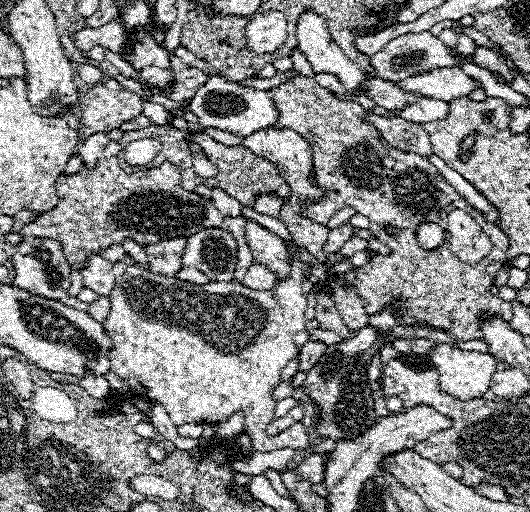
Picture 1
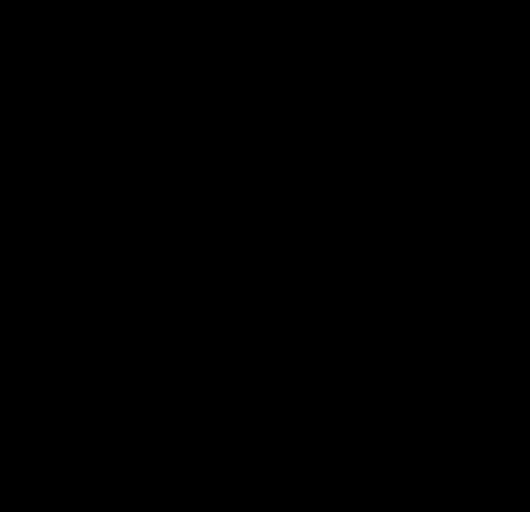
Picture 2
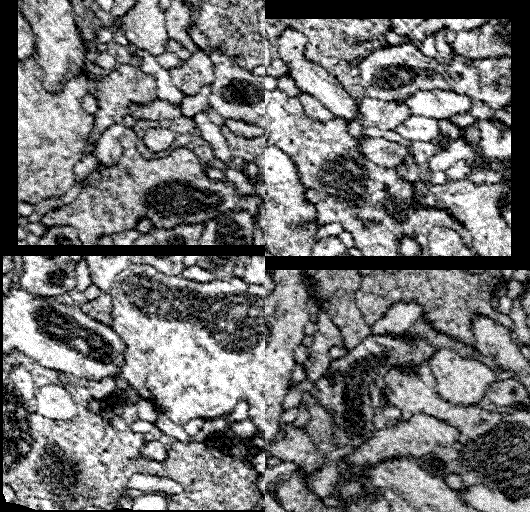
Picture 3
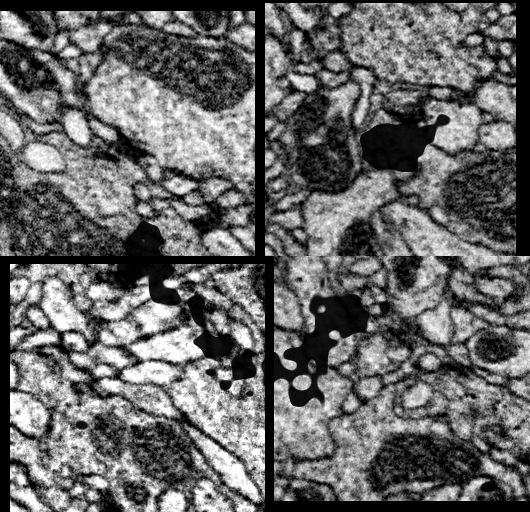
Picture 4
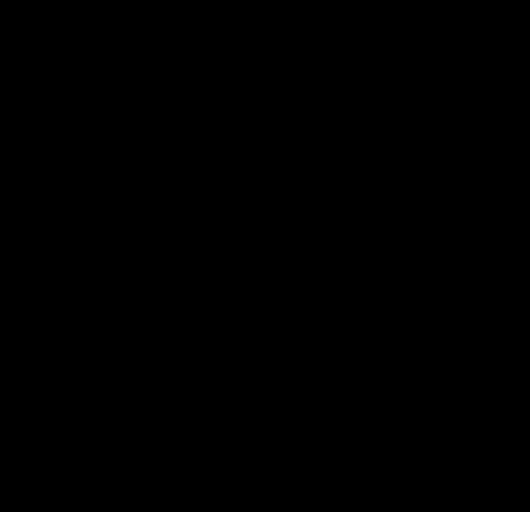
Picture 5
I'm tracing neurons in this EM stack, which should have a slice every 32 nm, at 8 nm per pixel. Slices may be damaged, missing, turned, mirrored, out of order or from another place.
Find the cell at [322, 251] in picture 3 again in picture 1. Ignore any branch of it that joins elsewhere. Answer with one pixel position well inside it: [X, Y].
[338, 237]

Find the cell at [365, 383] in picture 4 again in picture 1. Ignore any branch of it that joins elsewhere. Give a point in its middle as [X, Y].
[90, 150]

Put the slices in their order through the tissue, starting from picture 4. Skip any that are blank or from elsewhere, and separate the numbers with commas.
4, 1, 3

